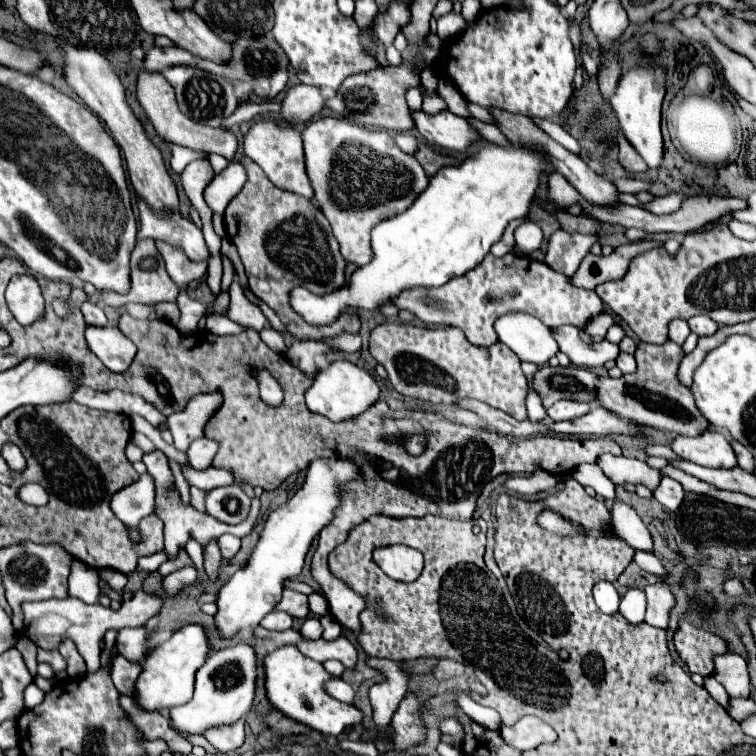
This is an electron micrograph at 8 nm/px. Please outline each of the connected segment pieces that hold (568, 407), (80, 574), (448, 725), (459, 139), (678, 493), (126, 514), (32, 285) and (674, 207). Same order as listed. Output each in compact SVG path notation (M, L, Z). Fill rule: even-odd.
M559 400L555 402L549 410L547 410L547 416L553 420L553 422L561 422L561 420L573 420L573 418L579 418L583 414L589 412L589 404L585 402L575 402L575 400Z
M73 560L69 574L69 596L83 600L85 604L95 604L99 598L99 574L91 566Z
M455 716L443 718L441 724L439 724L439 730L441 730L441 734L449 734L453 738L453 746L455 748L461 748L461 742L463 742L463 726L461 726L461 722Z
M417 110L417 112L411 112L411 118L419 134L433 146L465 152L469 144L479 138L479 134L467 124L465 118L455 116L449 110L443 110L435 116L425 114L423 110Z
M663 476L659 486L653 490L653 498L659 500L671 512L677 512L679 504L683 502L683 496L685 496L685 492L683 492L681 484L671 480L671 478L667 478L667 476Z
M141 474L137 482L117 492L111 500L111 510L129 530L137 530L139 522L155 512L153 478L149 474Z
M23 274L9 280L5 292L11 314L19 324L33 324L43 316L43 294L35 278Z
M671 192L669 196L661 196L661 198L655 198L653 202L645 204L645 208L653 214L671 214L671 212L677 212L683 204L687 196L681 194L681 192Z

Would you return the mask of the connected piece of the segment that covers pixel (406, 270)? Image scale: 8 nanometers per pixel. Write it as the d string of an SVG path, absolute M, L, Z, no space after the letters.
M509 142L507 146L499 144L485 144L479 152L467 156L459 166L445 166L441 168L431 180L427 190L413 202L411 208L407 208L403 214L393 216L381 224L377 224L371 232L371 246L373 246L373 260L351 276L351 282L347 282L343 288L335 290L327 296L315 296L307 292L305 288L295 288L291 292L291 306L297 314L301 314L309 324L323 326L331 324L339 318L343 308L363 308L363 310L375 310L395 298L401 290L417 286L441 286L447 280L465 274L467 270L473 270L479 266L479 262L485 258L489 248L499 242L503 230L511 220L527 218L531 202L535 198L535 192L539 188L541 174L547 170L547 152L543 146L527 148Z

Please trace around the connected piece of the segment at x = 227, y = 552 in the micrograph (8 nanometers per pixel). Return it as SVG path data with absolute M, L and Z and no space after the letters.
M224 534L217 540L222 556L229 560L235 556L241 546L241 540L231 534Z

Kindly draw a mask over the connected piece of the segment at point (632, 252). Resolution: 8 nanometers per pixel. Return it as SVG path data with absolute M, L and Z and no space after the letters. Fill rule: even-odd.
M641 240L641 242L631 242L627 246L619 246L613 250L611 256L585 256L579 270L569 278L573 286L579 288L587 288L593 290L595 286L607 282L607 280L617 280L617 276L623 276L623 272L627 272L627 264L631 260L631 256L637 256L639 252L651 250L655 246L661 246L659 242L651 242L651 240Z

